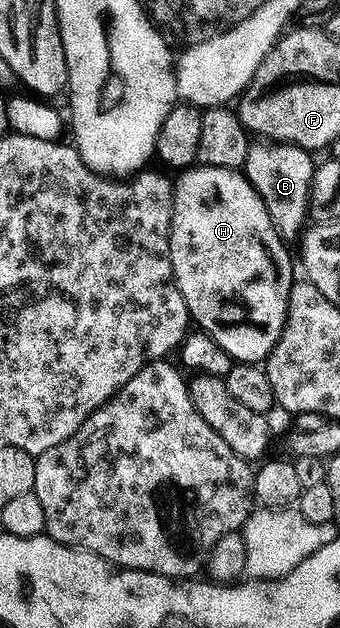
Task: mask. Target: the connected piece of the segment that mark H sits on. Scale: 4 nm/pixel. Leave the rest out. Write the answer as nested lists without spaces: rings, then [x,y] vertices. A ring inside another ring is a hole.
[[[196,164],[184,169],[178,175],[177,182],[187,182],[187,186],[175,186],[179,218],[171,218],[171,267],[180,287],[188,291],[204,290],[204,294],[195,298],[196,306],[194,302],[189,314],[190,321],[194,325],[196,322],[210,341],[220,346],[236,363],[262,363],[277,344],[287,323],[293,275],[291,258],[283,247],[286,246],[284,239],[276,232],[261,196],[239,170]],[[219,286],[223,286],[223,294],[215,298]]]

